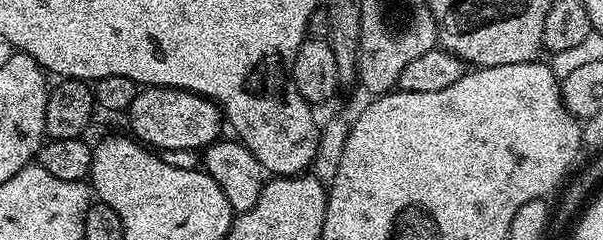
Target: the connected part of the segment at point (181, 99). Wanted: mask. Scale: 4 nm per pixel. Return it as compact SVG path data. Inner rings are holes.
M149 86L134 96L134 104L126 112L131 137L153 151L183 150L203 151L221 137L222 111L216 103L189 90Z

